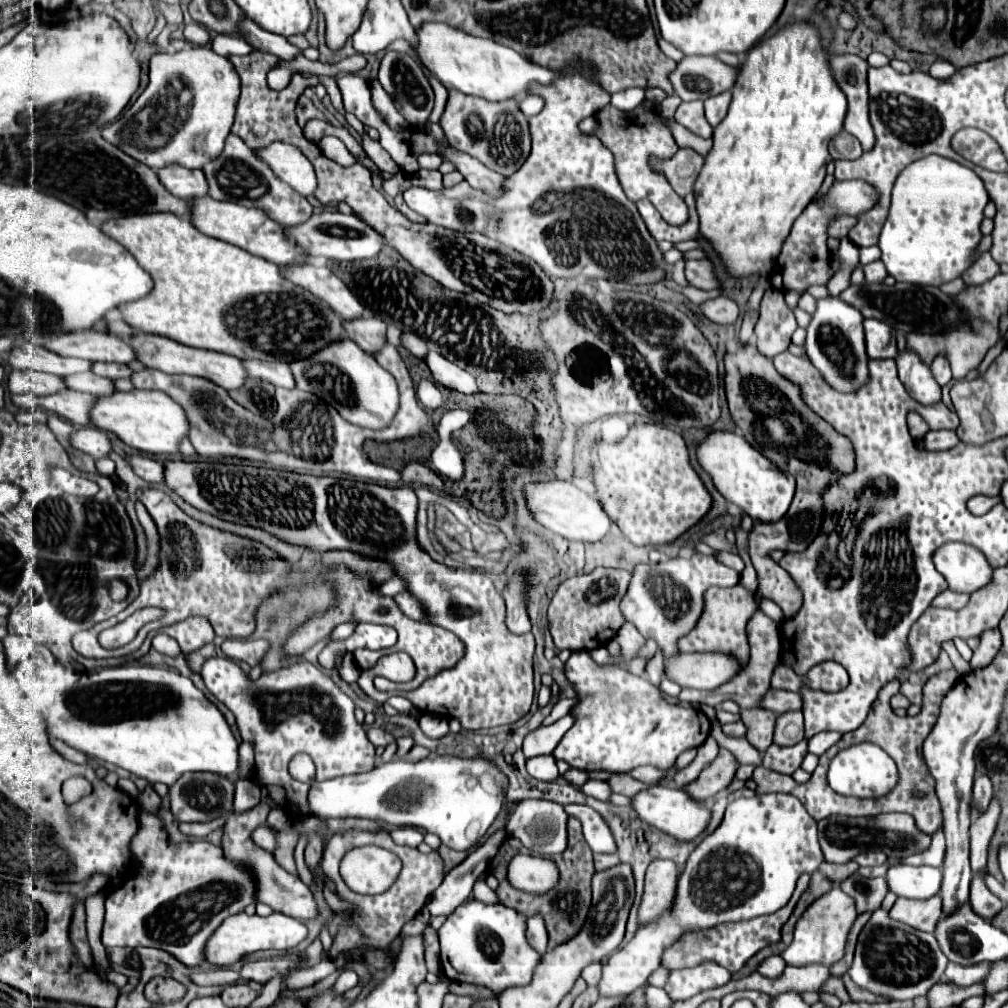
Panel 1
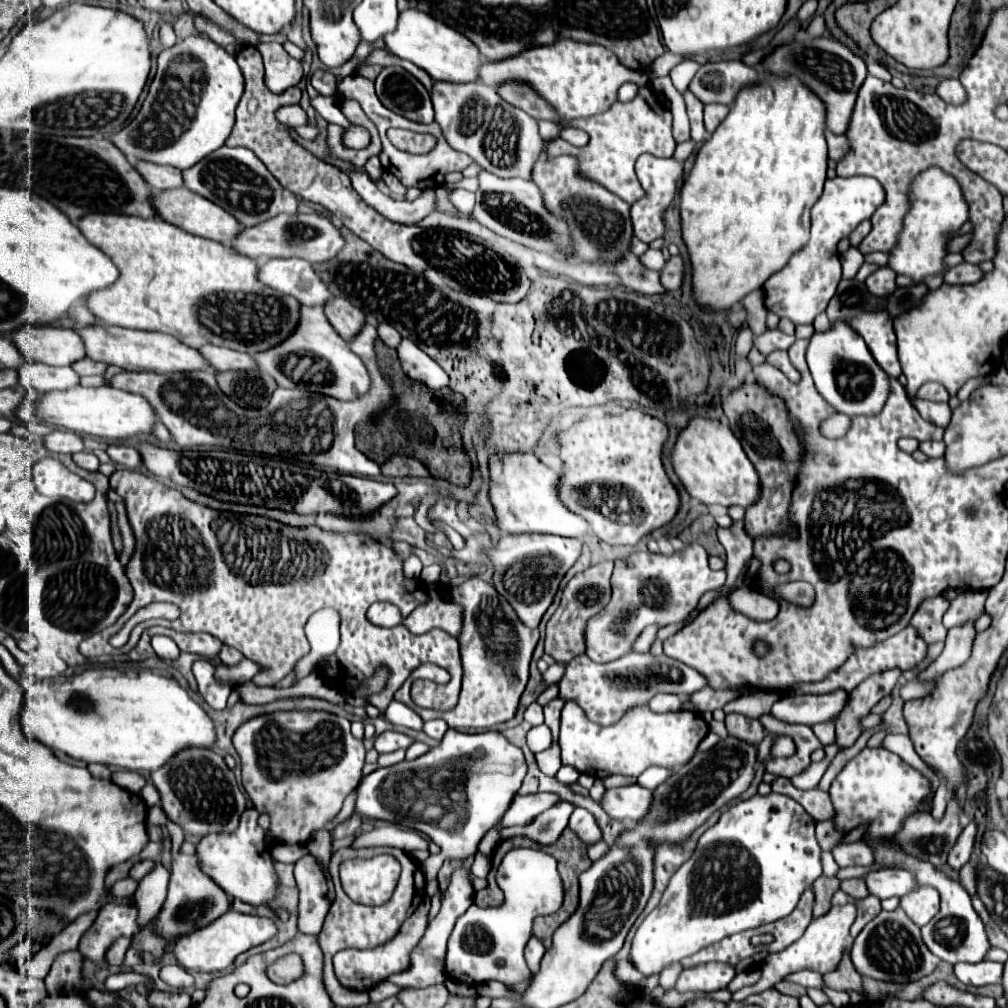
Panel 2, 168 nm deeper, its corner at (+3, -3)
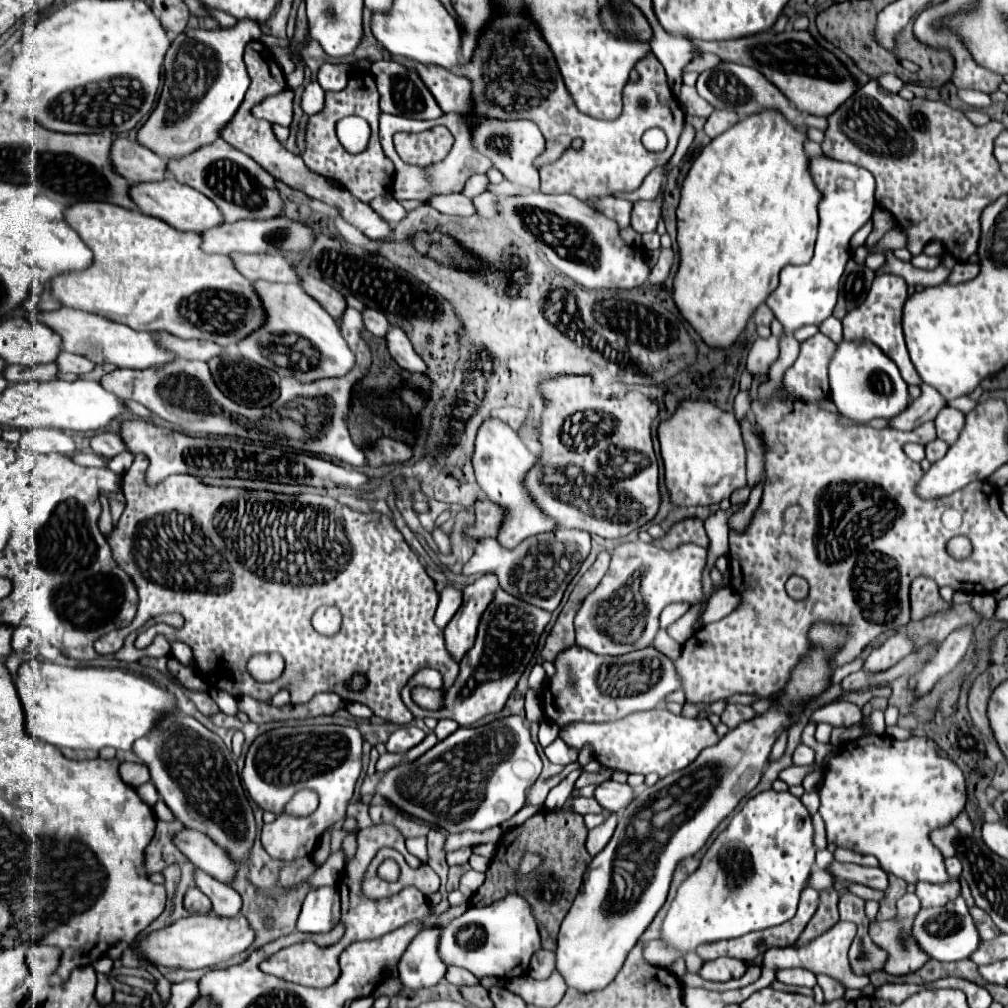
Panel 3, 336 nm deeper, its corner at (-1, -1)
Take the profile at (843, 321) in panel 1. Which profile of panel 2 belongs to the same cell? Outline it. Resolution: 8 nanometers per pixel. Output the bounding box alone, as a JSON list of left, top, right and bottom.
[806,321,890,417]

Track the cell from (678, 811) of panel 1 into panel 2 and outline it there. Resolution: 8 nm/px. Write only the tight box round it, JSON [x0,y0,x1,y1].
[600,783,652,821]

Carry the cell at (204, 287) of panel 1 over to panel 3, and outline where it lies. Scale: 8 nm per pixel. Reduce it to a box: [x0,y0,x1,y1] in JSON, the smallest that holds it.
[50,203,266,347]

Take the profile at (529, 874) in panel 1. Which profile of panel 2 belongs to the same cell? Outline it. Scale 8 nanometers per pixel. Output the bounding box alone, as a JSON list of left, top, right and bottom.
[446,849,564,985]

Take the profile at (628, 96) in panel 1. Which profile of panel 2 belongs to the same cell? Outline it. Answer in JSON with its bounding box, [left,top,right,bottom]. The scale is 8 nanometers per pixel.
[618,81,638,101]

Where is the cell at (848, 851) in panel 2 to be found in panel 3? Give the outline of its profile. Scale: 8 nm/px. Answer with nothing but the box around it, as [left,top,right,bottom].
[834,849,878,867]

